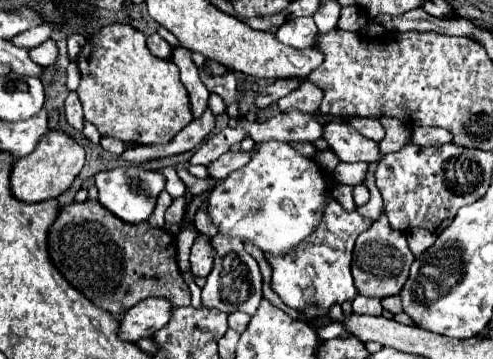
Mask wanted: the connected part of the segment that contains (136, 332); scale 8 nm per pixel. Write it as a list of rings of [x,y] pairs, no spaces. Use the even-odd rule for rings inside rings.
[[[167,298],[141,300],[141,304],[129,308],[129,312],[125,312],[125,316],[121,318],[119,336],[127,342],[137,342],[139,338],[153,336],[157,330],[169,324],[171,312],[173,304]]]

